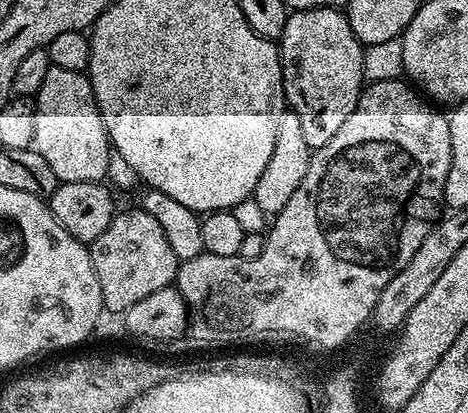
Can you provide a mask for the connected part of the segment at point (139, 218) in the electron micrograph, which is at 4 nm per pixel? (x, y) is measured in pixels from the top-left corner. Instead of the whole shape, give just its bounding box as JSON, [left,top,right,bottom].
[88,208,178,316]

